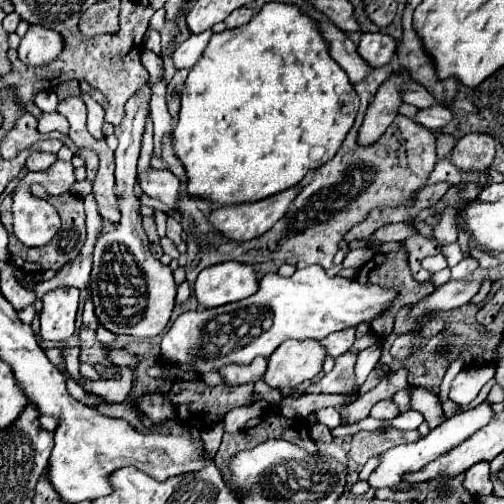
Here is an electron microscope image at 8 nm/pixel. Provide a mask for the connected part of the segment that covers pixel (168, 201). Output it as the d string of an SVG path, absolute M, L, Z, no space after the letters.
M149 169L141 177L141 189L145 195L161 201L167 209L175 211L179 205L179 189L181 181L171 171L157 171Z

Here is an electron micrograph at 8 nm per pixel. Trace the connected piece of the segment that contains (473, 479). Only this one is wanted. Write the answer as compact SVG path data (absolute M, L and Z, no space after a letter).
M475 463L465 475L465 489L473 495L491 495L493 483L489 481L489 463Z

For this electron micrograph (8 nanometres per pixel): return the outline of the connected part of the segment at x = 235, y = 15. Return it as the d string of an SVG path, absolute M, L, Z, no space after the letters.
M239 7L239 9L235 9L235 11L225 19L225 25L227 25L227 29L235 29L235 27L239 27L239 25L245 25L251 17L253 17L253 9L249 9L249 7Z

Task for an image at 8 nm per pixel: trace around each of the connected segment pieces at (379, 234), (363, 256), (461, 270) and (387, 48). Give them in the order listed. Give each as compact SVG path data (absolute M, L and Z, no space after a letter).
M389 223L385 227L379 227L373 237L379 243L387 243L387 241L405 241L413 233L415 233L415 229L407 223Z
M353 249L347 253L345 261L343 261L343 267L363 267L369 259L373 259L373 255L377 255L375 249Z
M467 257L467 259L463 259L459 265L455 265L453 269L451 269L451 279L459 279L459 277L469 277L475 269L479 267L479 263L477 263L477 259L473 259L473 257Z
M363 33L359 43L359 55L371 67L381 67L391 63L395 51L397 51L397 41L385 33Z

